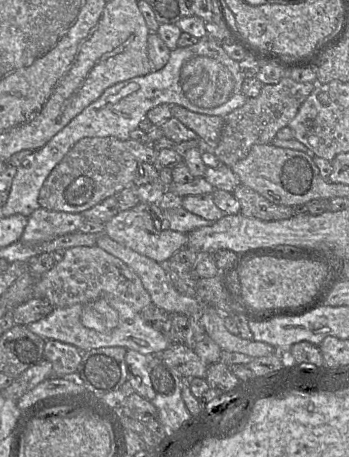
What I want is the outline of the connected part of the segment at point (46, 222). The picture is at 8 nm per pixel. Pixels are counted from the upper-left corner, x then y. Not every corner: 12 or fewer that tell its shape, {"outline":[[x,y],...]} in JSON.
{"outline":[[40,207],[28,217],[20,240],[49,242],[79,232],[80,213]]}

